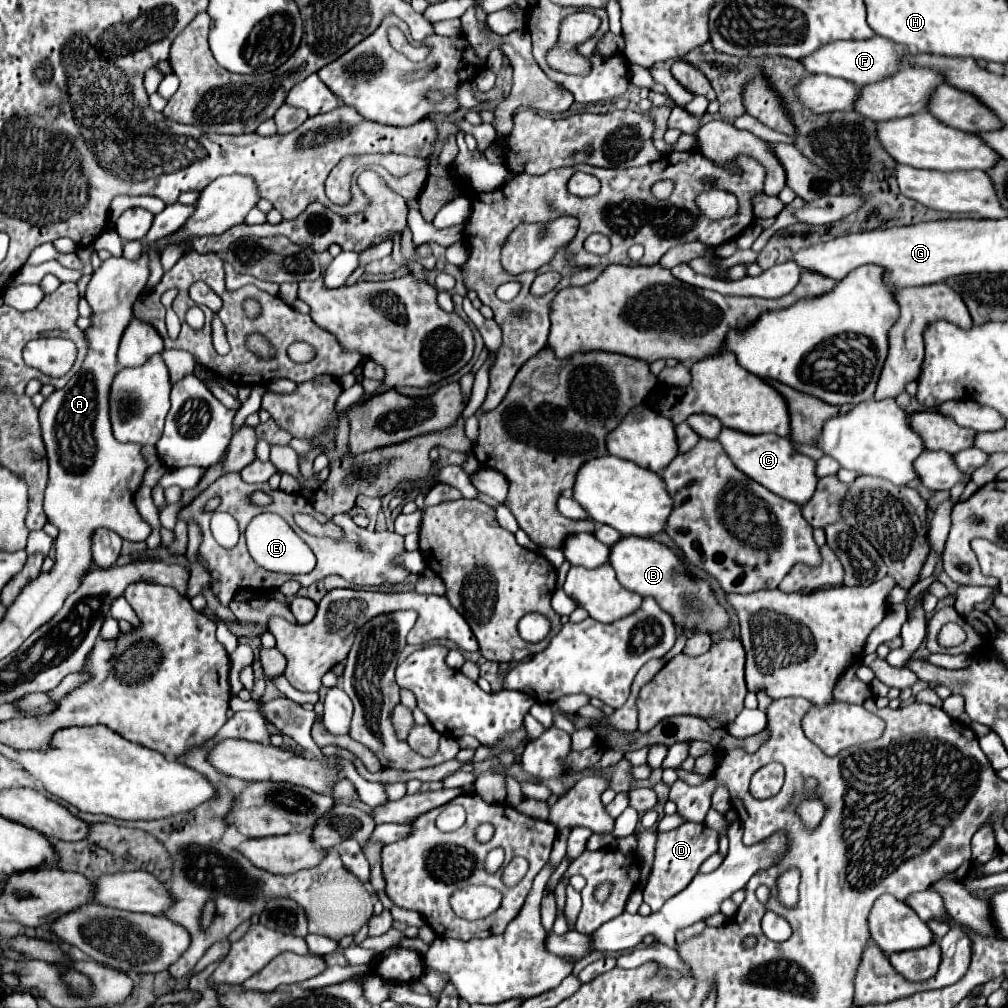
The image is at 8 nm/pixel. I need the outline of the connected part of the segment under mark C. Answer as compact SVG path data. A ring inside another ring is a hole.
M722 428L722 434L718 436L718 440L722 442L724 450L728 452L736 468L740 468L746 476L750 476L752 480L756 480L758 484L774 492L776 496L782 496L798 506L804 506L812 498L818 484L818 476L814 474L816 460L800 454L788 438L768 440L768 434L748 436L730 428Z

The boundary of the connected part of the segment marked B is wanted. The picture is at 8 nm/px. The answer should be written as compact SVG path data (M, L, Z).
M626 536L610 548L610 566L616 570L616 578L622 586L640 596L654 598L658 606L672 616L676 628L680 628L686 636L696 634L696 630L706 630L706 634L728 630L730 614L718 602L710 582L692 578L684 570L682 558L678 558L672 548L652 538Z

